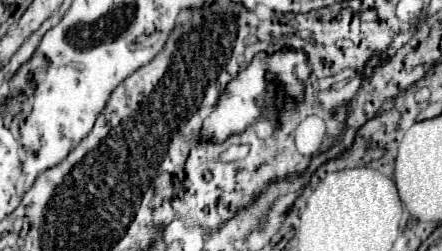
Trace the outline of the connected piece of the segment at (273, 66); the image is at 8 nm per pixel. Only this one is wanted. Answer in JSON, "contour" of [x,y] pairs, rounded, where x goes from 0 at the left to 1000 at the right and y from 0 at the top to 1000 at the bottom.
{"contour":[[[631,207],[631,215],[618,215],[618,223],[600,223],[600,215],[581,215],[572,231],[572,247],[532,311],[518,327],[514,359],[500,375],[500,398],[495,414],[482,430],[477,462],[464,470],[459,486],[459,542],[477,542],[486,550],[491,566],[509,558],[518,534],[541,534],[550,526],[559,502],[586,486],[586,470],[595,478],[618,478],[618,462],[636,462],[636,438],[622,430],[622,375],[613,359],[609,335],[600,335],[595,319],[595,287],[609,279],[609,287],[622,287],[640,327],[645,327],[645,351],[649,351],[649,375],[654,382],[667,382],[672,398],[681,398],[686,382],[686,335],[681,319],[667,303],[663,271],[672,255],[690,247],[690,215],[686,207]]]}

